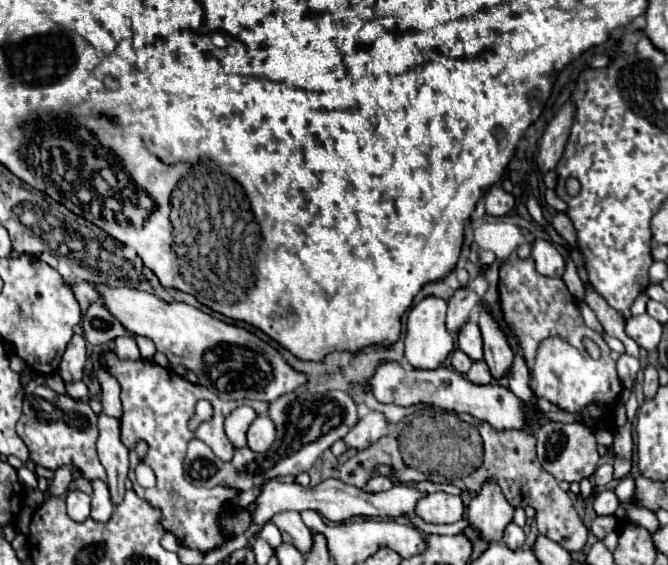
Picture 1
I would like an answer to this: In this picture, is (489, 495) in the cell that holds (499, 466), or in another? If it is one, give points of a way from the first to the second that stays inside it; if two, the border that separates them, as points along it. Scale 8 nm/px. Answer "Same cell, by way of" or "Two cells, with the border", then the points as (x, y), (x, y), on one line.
Two cells, with the border (476, 494), (481, 490), (482, 484), (487, 479), (491, 477), (497, 478), (497, 483), (501, 486), (507, 501), (516, 508)

